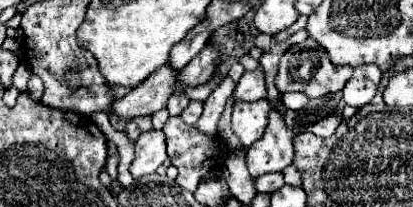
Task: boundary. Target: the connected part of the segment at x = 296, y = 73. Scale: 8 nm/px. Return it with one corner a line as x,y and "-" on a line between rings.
307,38
305,42
293,44
281,58
279,62
279,74
277,74
277,88
279,92
305,92
309,98
319,98
325,94
333,94
337,90
343,90
343,86
347,84
347,80
351,78
353,68
337,68
325,50
321,50
321,46
317,44
317,40

